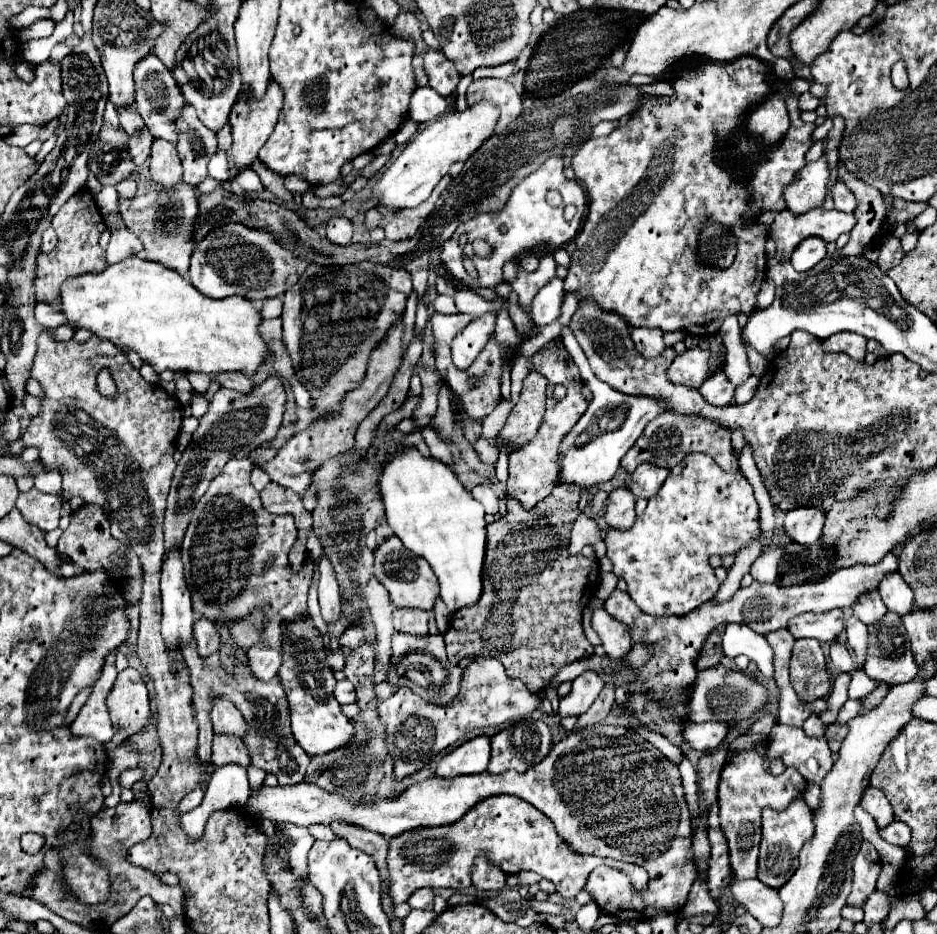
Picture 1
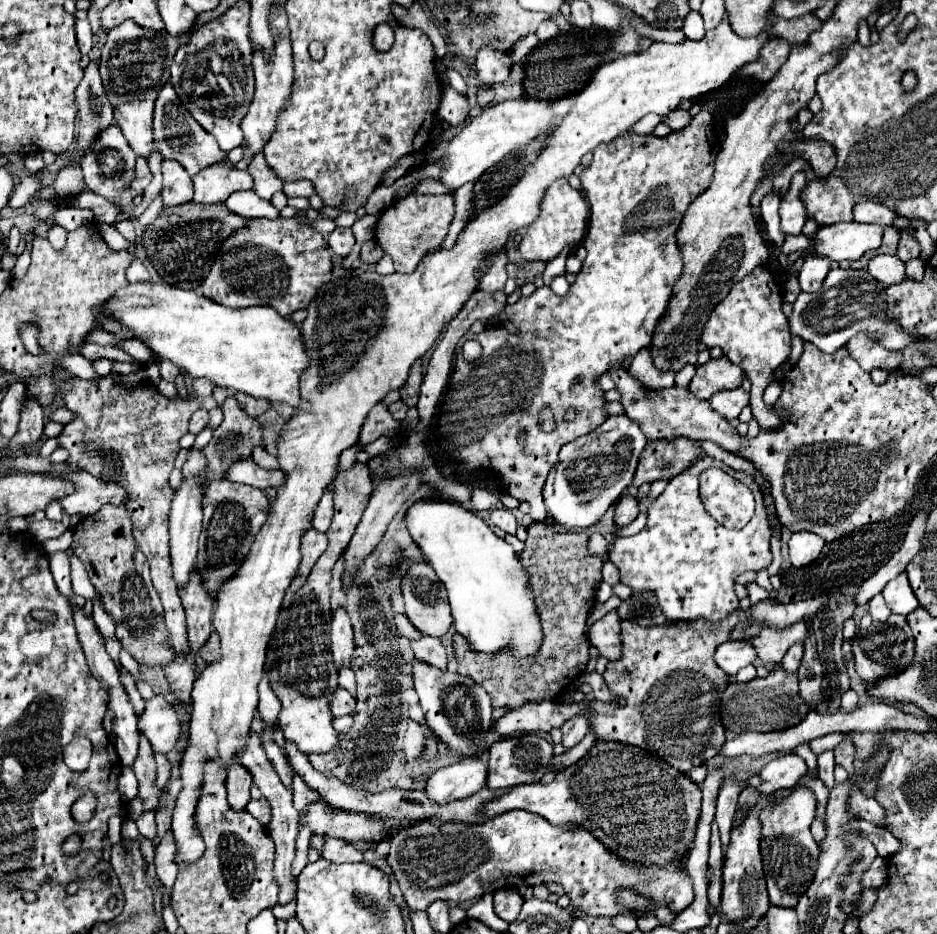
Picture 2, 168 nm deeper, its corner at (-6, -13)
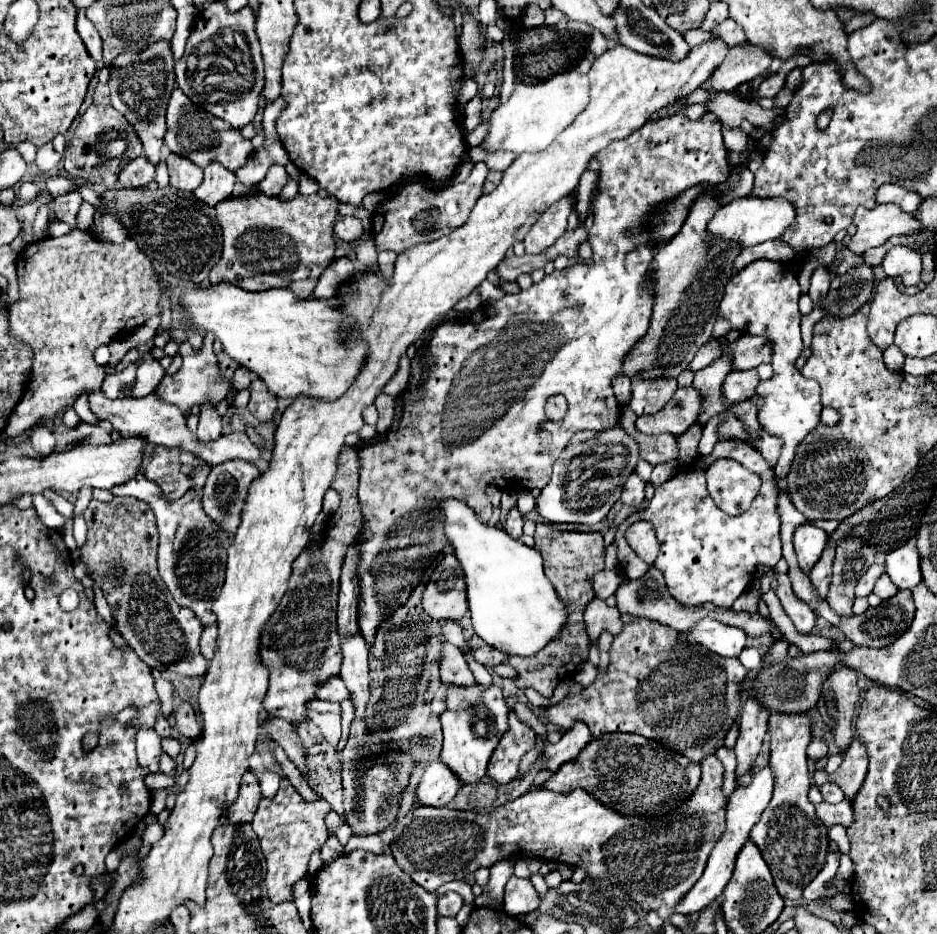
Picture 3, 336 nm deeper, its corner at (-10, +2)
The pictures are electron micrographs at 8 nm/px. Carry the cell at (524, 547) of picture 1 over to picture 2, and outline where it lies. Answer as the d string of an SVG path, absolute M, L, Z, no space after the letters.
M531 524L527 534L525 552L519 560L531 572L535 602L545 632L541 650L523 660L511 656L509 652L489 656L473 652L461 634L453 636L459 674L469 676L484 688L495 708L517 708L523 702L539 702L545 698L555 700L559 692L565 692L577 676L583 674L589 660L587 616L595 604L595 590L601 582L603 560L587 552L589 538L579 532L557 532L553 524Z

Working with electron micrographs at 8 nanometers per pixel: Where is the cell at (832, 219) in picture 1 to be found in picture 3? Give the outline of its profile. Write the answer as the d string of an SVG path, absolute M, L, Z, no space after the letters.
M875 205L873 209L859 207L853 217L855 235L849 241L849 249L857 255L871 247L883 245L893 235L907 235L921 229L921 223L911 215L901 211L897 205Z

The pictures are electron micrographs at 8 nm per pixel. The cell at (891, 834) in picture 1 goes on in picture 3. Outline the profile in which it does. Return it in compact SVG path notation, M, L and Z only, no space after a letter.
M841 801L841 803L821 803L815 807L817 809L817 815L821 817L821 821L825 825L843 825L843 827L849 827L853 821L855 821L855 813L853 813L853 807L851 807L851 801Z

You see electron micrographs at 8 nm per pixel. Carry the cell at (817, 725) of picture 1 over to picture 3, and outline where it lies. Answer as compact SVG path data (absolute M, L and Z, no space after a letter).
M823 783L819 789L821 789L821 795L823 795L823 799L827 803L843 801L843 791L841 791L841 787L837 783Z

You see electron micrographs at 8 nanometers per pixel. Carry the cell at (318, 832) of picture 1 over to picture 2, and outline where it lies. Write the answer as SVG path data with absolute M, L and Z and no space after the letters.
M327 838L321 856L325 860L337 862L337 864L343 864L343 862L361 862L363 860L363 854L353 844L345 842L345 840L337 840L337 838Z

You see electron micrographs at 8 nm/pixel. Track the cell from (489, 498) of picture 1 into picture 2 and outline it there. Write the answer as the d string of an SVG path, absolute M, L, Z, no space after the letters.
M499 508L499 510L491 510L489 514L491 514L491 524L499 526L499 528L501 528L503 532L507 532L507 534L515 534L517 522L515 522L515 516L513 516L511 510Z

